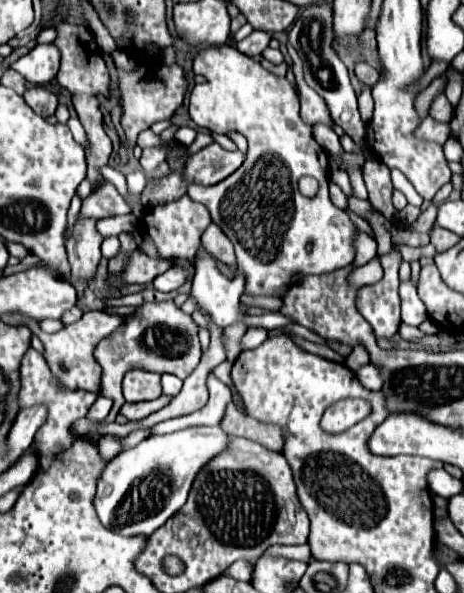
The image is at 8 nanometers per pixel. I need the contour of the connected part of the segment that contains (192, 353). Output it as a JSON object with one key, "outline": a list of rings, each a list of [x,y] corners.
{"outline":[[[174,301],[162,303],[144,303],[138,307],[134,315],[128,315],[124,327],[116,331],[116,335],[104,339],[96,347],[96,361],[102,367],[102,393],[110,397],[113,406],[105,423],[114,422],[120,407],[124,405],[122,393],[118,393],[122,377],[130,369],[144,369],[154,373],[172,373],[180,379],[186,379],[196,365],[200,363],[200,343],[198,343],[198,325],[186,315],[182,309],[174,305]]]}

